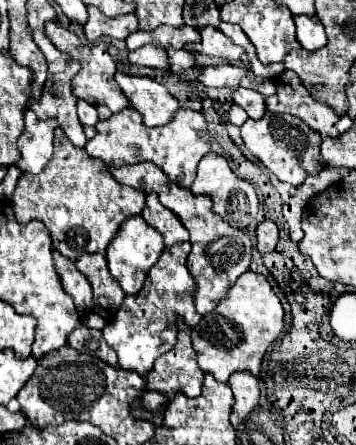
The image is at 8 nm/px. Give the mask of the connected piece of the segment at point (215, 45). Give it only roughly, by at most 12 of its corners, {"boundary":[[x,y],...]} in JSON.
{"boundary":[[203,26],[201,54],[239,62],[243,48],[219,28]]}

